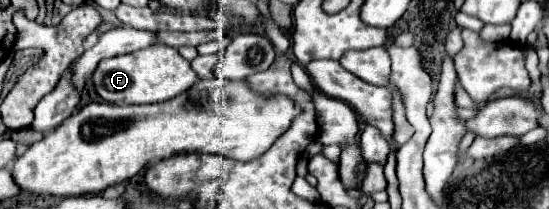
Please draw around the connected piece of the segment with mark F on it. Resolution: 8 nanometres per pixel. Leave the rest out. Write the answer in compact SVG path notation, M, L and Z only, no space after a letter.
M150 45L146 49L140 49L128 55L102 59L92 75L92 81L94 81L96 93L108 103L140 105L140 103L162 103L178 97L194 83L198 83L198 75L190 67L190 61L186 61L178 53L178 49L166 47L166 45Z

